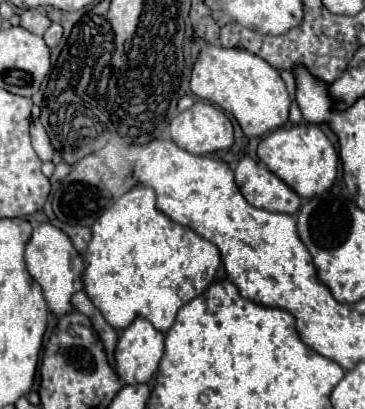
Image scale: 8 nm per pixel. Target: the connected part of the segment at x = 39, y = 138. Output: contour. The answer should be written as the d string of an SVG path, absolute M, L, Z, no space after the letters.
M34 118L32 124L30 124L30 136L32 136L32 148L34 148L34 152L38 154L38 158L40 158L42 162L52 160L54 150L52 150L52 146L50 146L48 134L44 132L44 126L40 124L38 118Z

